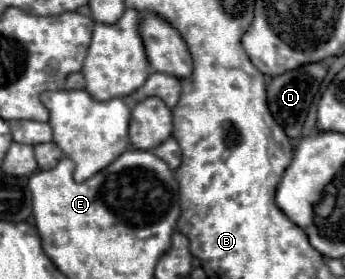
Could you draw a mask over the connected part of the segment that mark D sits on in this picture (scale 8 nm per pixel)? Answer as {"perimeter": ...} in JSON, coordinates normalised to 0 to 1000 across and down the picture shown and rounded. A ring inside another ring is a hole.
{"perimeter":[[[925,219],[925,226],[890,226],[890,233],[872,233],[867,247],[832,254],[820,269],[797,269],[786,283],[786,297],[774,305],[774,362],[780,362],[786,412],[826,462],[826,477],[838,491],[867,491],[872,484],[884,419],[890,419],[890,405],[901,391],[901,369],[907,369],[925,312],[930,312],[930,290],[948,269],[948,247],[954,240],[936,219]]]}

